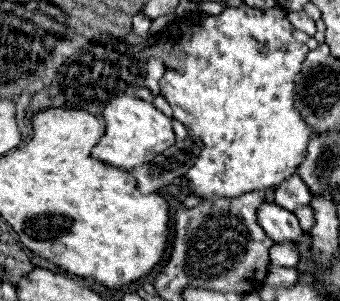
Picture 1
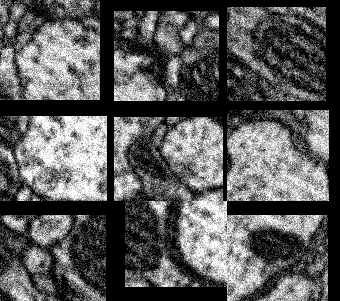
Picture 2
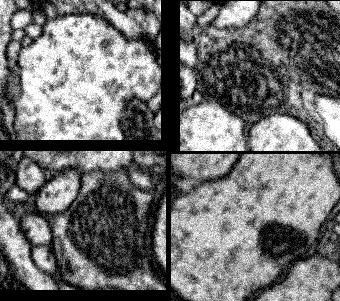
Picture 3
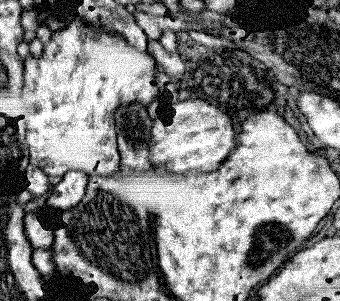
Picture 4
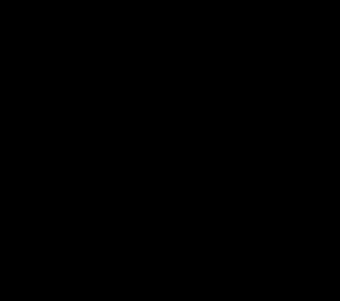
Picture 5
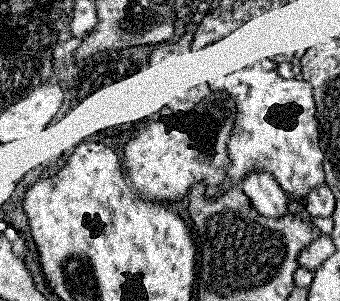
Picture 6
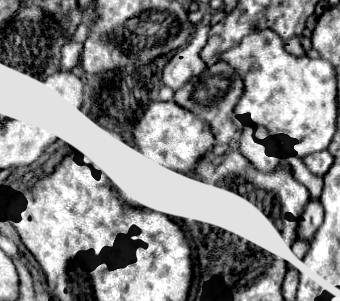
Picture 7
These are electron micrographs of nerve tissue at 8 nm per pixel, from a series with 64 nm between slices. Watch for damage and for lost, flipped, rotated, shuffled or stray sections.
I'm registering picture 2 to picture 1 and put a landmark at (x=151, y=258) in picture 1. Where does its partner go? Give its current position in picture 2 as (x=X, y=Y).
(x=199, y=252)

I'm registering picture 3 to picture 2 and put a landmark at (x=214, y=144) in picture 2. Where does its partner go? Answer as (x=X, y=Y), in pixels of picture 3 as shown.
(x=228, y=129)

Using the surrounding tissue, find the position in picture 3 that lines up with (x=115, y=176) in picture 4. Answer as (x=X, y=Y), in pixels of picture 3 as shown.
(x=119, y=164)

